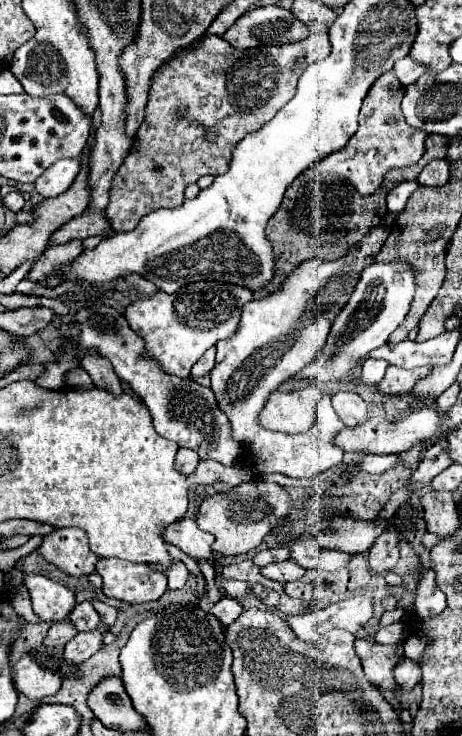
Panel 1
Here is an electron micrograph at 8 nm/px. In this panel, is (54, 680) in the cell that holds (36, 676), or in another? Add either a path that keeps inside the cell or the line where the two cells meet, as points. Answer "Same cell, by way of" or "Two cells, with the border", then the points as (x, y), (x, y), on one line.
Same cell, by way of (47, 683)

